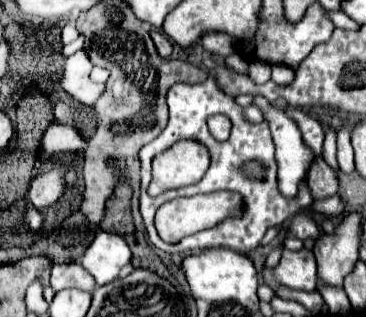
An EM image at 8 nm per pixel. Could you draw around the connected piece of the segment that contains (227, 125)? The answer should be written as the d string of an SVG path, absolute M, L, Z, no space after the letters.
M213 115L209 117L209 131L211 135L217 139L217 141L225 141L229 139L229 133L231 133L231 121L227 115Z

